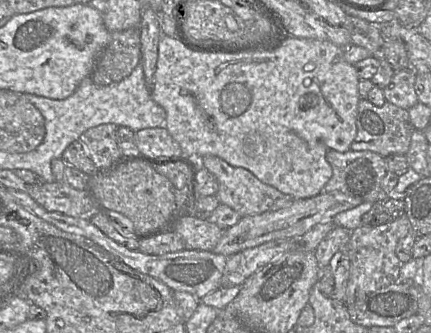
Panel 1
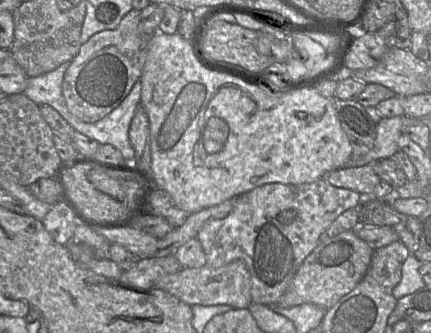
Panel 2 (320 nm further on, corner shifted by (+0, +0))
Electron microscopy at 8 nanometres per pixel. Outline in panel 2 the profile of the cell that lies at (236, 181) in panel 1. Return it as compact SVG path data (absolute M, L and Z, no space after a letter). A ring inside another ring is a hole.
M323 178L313 183L300 184L300 185L270 183L270 184L266 184L260 187L256 187L253 190L248 191L238 196L237 198L231 198L231 199L236 199L236 200L235 200L234 207L232 211L228 214L228 216L226 216L223 219L207 221L199 230L197 234L197 239L201 243L203 250L205 252L206 265L210 268L219 268L235 260L242 260L246 264L251 276L252 303L263 304L267 306L276 306L278 300L285 293L286 289L288 288L291 280L295 276L302 262L320 243L320 235L344 211L350 208L356 208L359 205L359 203L361 203L361 196L358 192L350 190L350 189L346 189L346 188L335 187L331 185L330 183L328 183L327 181L325 181Z

